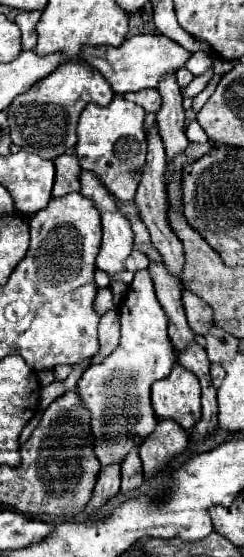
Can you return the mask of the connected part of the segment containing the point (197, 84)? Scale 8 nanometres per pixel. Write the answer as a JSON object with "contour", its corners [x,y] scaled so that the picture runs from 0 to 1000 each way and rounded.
{"contour":[[[857,124],[857,131],[840,131],[832,138],[799,138],[799,142],[766,153],[766,160],[750,160],[750,174],[799,174],[799,171],[816,171],[824,160],[840,156],[840,149],[865,142],[865,135],[873,135],[873,124]]]}

